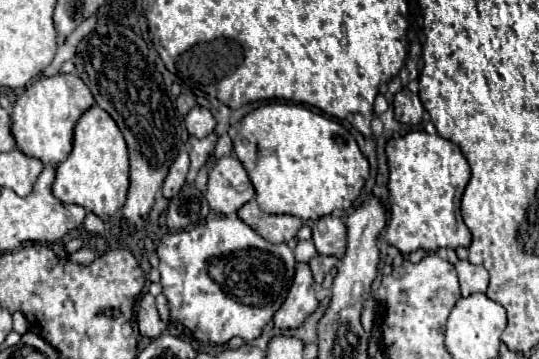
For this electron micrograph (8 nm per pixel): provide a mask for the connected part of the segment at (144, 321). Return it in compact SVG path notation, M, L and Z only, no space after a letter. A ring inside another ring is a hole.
M145 294L139 302L139 312L137 312L137 326L141 336L145 338L157 338L163 334L163 330L167 328L155 308L155 298L151 294Z

